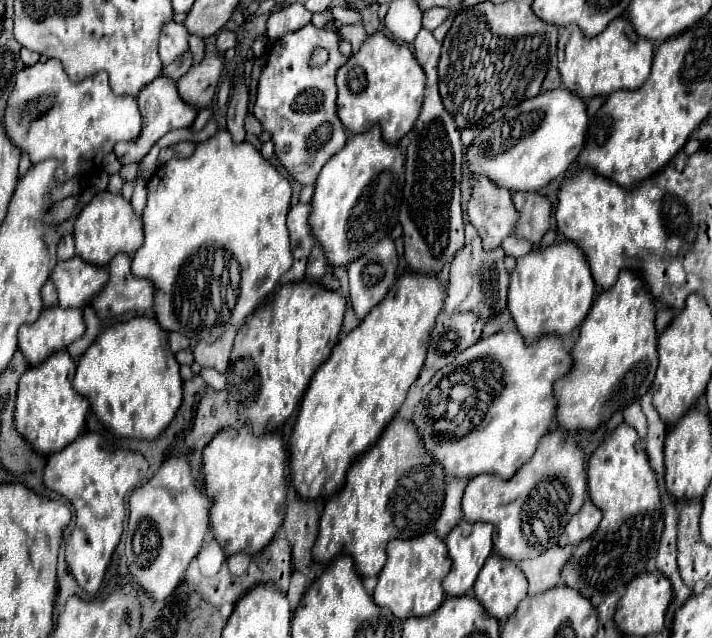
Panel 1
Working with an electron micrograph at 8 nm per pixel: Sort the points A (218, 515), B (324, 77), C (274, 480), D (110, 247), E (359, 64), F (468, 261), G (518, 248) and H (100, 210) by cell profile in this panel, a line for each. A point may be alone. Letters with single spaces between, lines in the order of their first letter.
A C
B
D H
E
F
G

